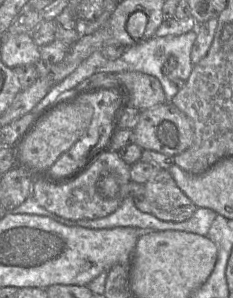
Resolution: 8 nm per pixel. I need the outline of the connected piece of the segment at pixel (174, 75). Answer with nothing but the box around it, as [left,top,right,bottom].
[36,27,197,110]

